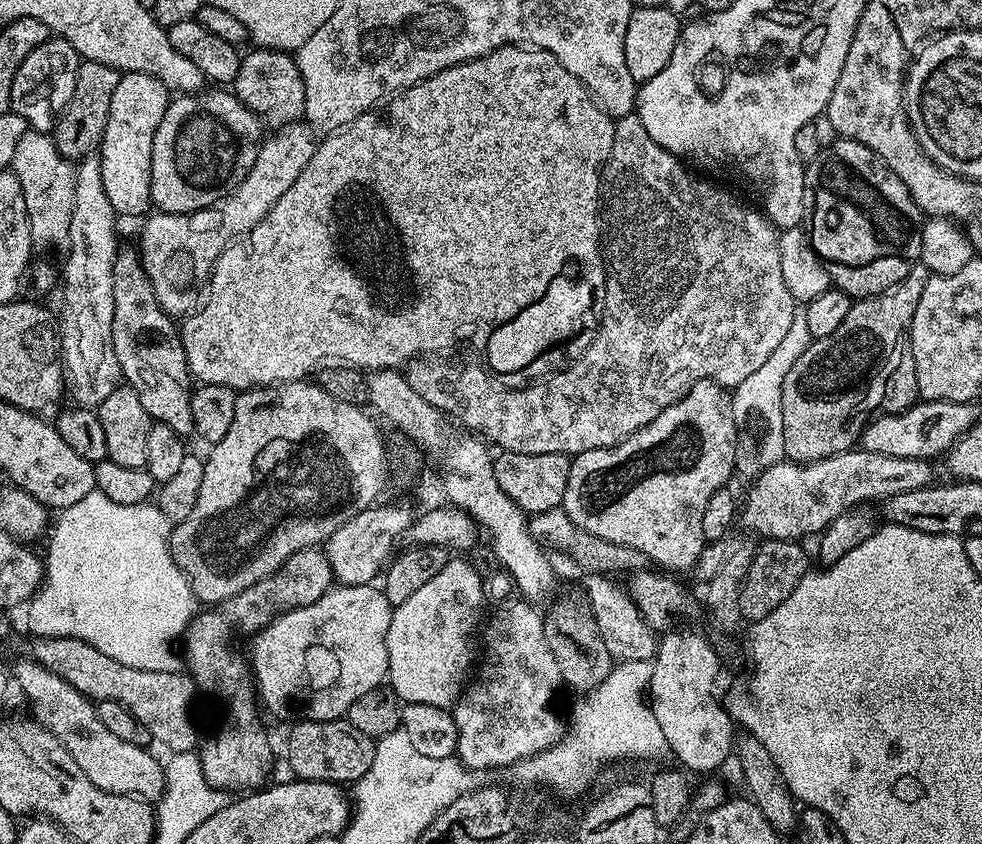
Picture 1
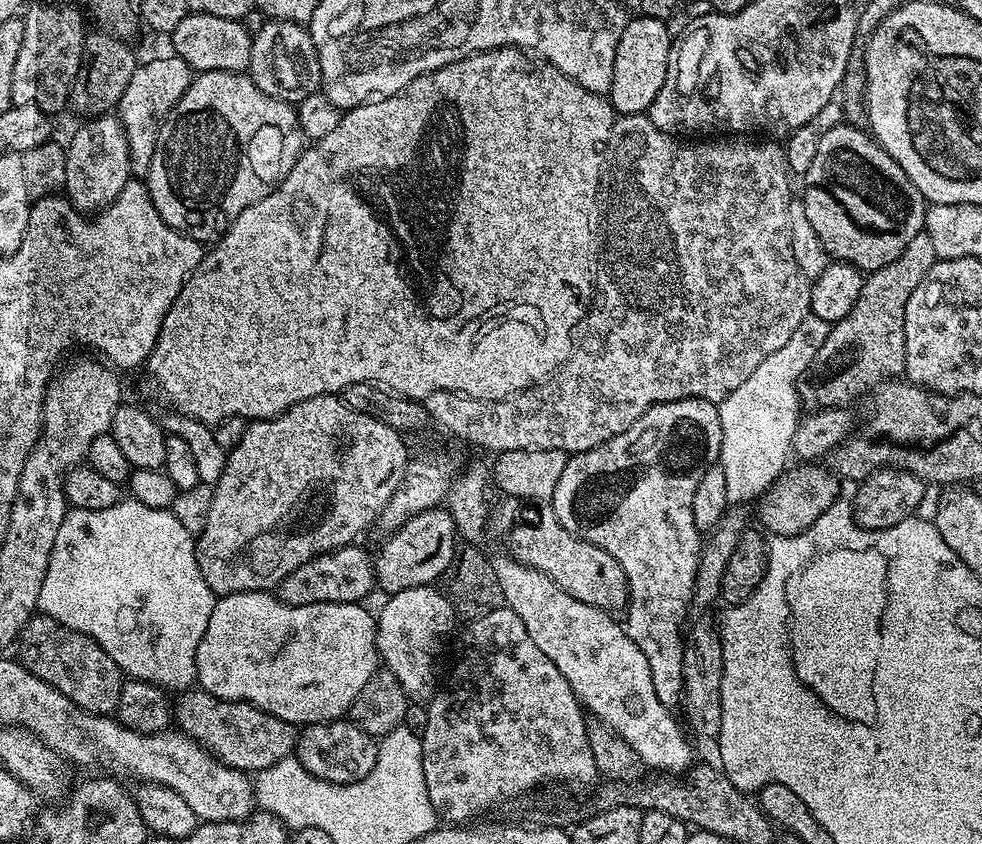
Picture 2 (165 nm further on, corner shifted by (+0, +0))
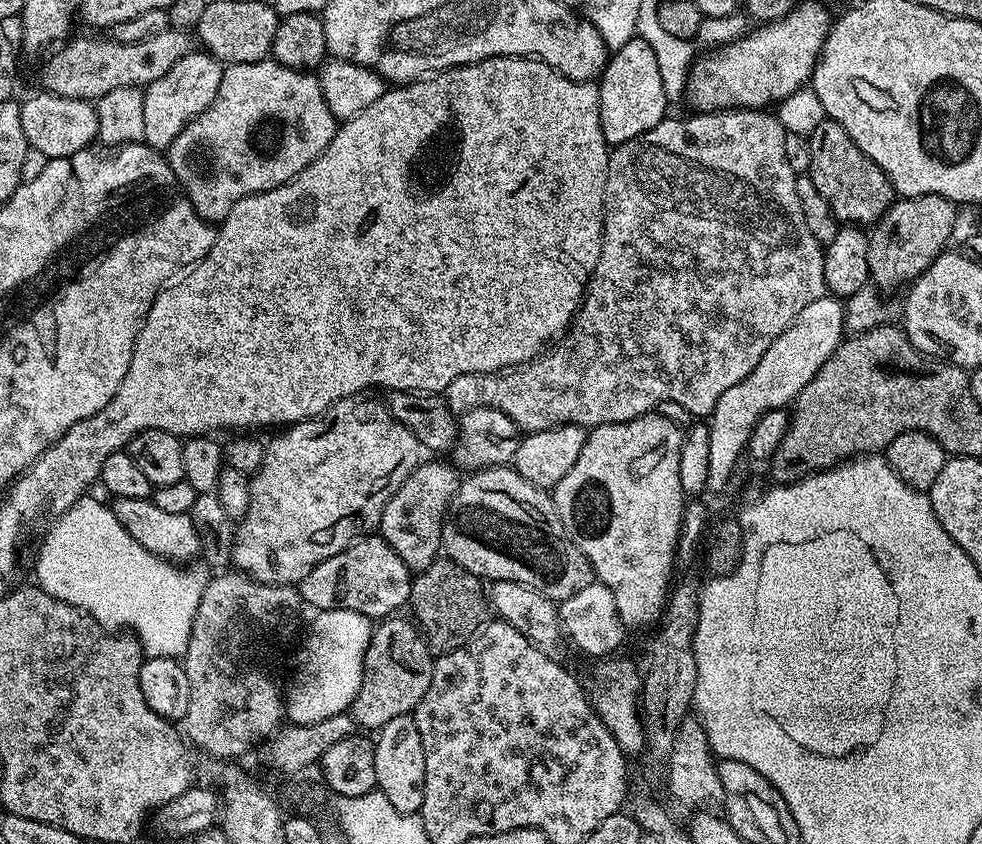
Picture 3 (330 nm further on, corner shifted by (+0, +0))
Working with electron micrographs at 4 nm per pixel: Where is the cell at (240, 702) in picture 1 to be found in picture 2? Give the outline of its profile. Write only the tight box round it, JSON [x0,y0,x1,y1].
[278,542,376,606]

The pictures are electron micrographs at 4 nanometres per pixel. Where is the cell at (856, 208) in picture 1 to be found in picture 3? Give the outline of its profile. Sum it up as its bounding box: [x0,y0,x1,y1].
[807,119,894,226]

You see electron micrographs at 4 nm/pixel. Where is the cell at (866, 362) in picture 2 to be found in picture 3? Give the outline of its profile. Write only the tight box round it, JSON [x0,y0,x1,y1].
[868,192,958,290]

